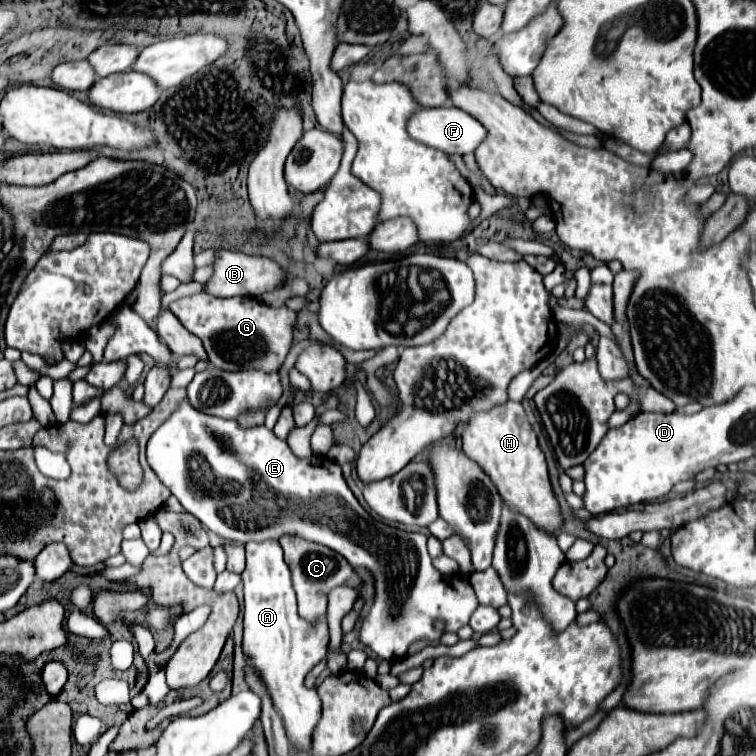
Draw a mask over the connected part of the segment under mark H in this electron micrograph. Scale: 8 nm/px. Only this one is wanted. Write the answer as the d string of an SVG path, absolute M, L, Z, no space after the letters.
M508 400L486 412L474 412L462 430L462 448L492 478L502 500L510 508L522 512L546 532L554 534L562 526L558 502L548 480L544 452L538 446L538 438L520 402Z

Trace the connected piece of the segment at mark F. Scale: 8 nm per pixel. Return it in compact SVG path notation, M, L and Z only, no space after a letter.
M442 106L442 108L422 108L420 112L416 112L410 122L408 122L408 134L414 140L420 140L422 144L428 144L436 150L448 152L448 154L468 154L474 152L478 148L478 144L482 144L482 140L486 140L486 128L468 112L456 108L456 106Z

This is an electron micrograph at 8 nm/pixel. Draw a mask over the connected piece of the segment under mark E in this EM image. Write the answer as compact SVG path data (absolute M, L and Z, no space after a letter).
M188 400L172 412L172 416L152 434L148 440L146 458L160 482L178 498L186 512L194 514L208 530L218 536L246 544L250 540L280 538L282 534L298 534L306 540L324 544L334 552L340 552L350 566L364 566L374 578L374 602L360 626L360 642L368 646L382 660L396 660L408 654L410 646L418 640L436 642L442 632L434 630L434 620L442 618L450 624L450 632L458 632L468 624L472 612L478 606L474 590L458 574L444 576L434 568L426 550L426 536L412 534L398 528L390 528L376 520L358 504L348 484L342 478L342 470L334 460L326 456L296 458L286 442L278 440L266 426L242 428L236 420L224 420L198 412Z

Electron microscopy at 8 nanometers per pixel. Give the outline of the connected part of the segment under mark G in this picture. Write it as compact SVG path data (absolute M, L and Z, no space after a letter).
M204 292L180 298L170 304L174 316L198 336L210 362L224 370L260 368L264 372L276 372L292 344L292 326L296 312L288 308L272 308L256 298L216 298Z

